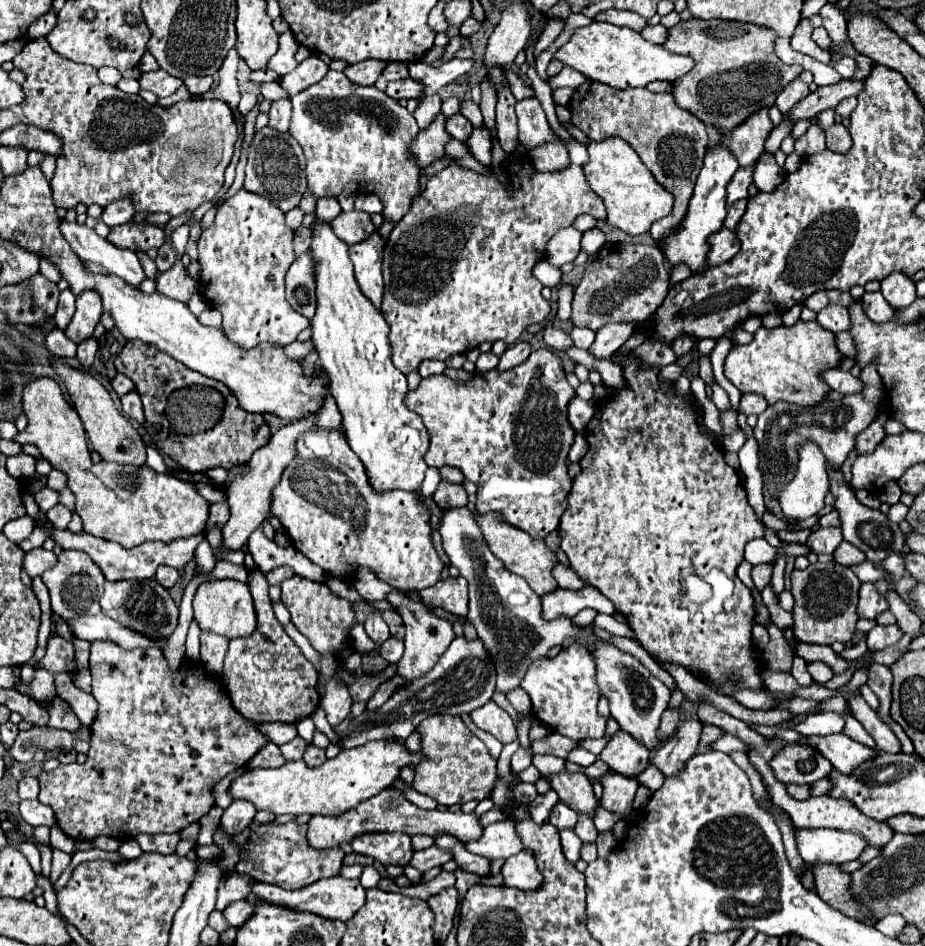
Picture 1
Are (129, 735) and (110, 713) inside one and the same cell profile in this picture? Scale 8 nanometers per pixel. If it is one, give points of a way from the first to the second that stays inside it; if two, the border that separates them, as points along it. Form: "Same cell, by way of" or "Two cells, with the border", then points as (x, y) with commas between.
Same cell, by way of (121, 723)

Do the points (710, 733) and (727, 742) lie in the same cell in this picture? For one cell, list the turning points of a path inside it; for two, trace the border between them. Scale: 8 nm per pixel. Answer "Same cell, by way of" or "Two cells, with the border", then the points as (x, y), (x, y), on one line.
Two cells, with the border (709, 750), (709, 742), (716, 741), (716, 739), (721, 735), (721, 732), (723, 732)

